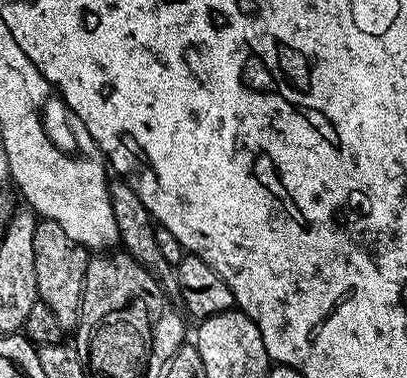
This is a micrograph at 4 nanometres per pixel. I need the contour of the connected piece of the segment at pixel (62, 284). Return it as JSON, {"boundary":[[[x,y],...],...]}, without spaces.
{"boundary":[[[39,218],[33,232],[33,256],[37,268],[37,292],[39,301],[44,302],[57,316],[57,324],[61,324],[64,332],[80,325],[79,309],[83,303],[83,285],[89,254],[84,247],[69,240],[69,235],[61,229],[61,224],[53,224],[53,220]]]}

